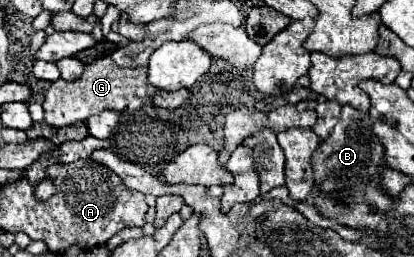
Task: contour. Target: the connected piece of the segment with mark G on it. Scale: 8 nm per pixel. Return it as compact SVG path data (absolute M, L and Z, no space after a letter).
M109 57L95 59L85 67L81 79L77 81L57 79L51 83L51 87L45 91L45 101L43 101L45 123L53 127L65 127L77 121L85 121L87 117L93 117L105 109L115 109L121 113L135 111L149 97L147 85L149 85L147 69L123 69L113 65Z

